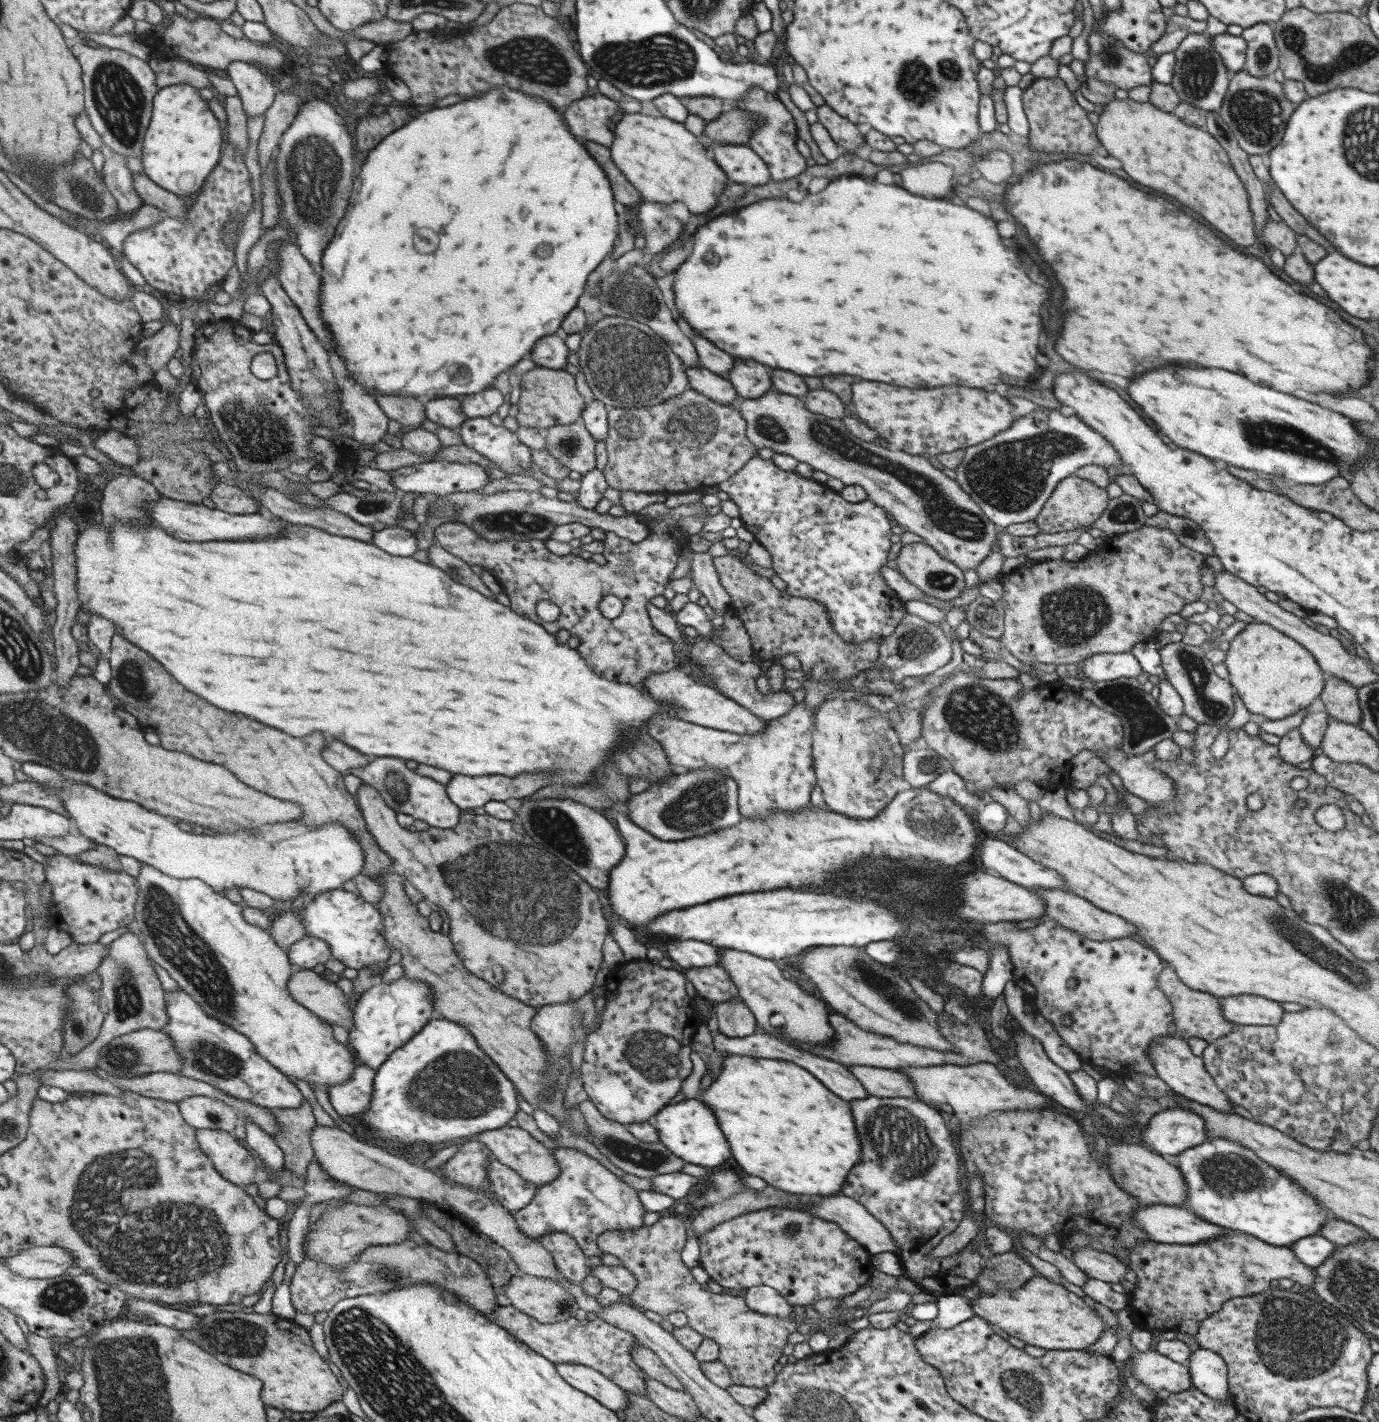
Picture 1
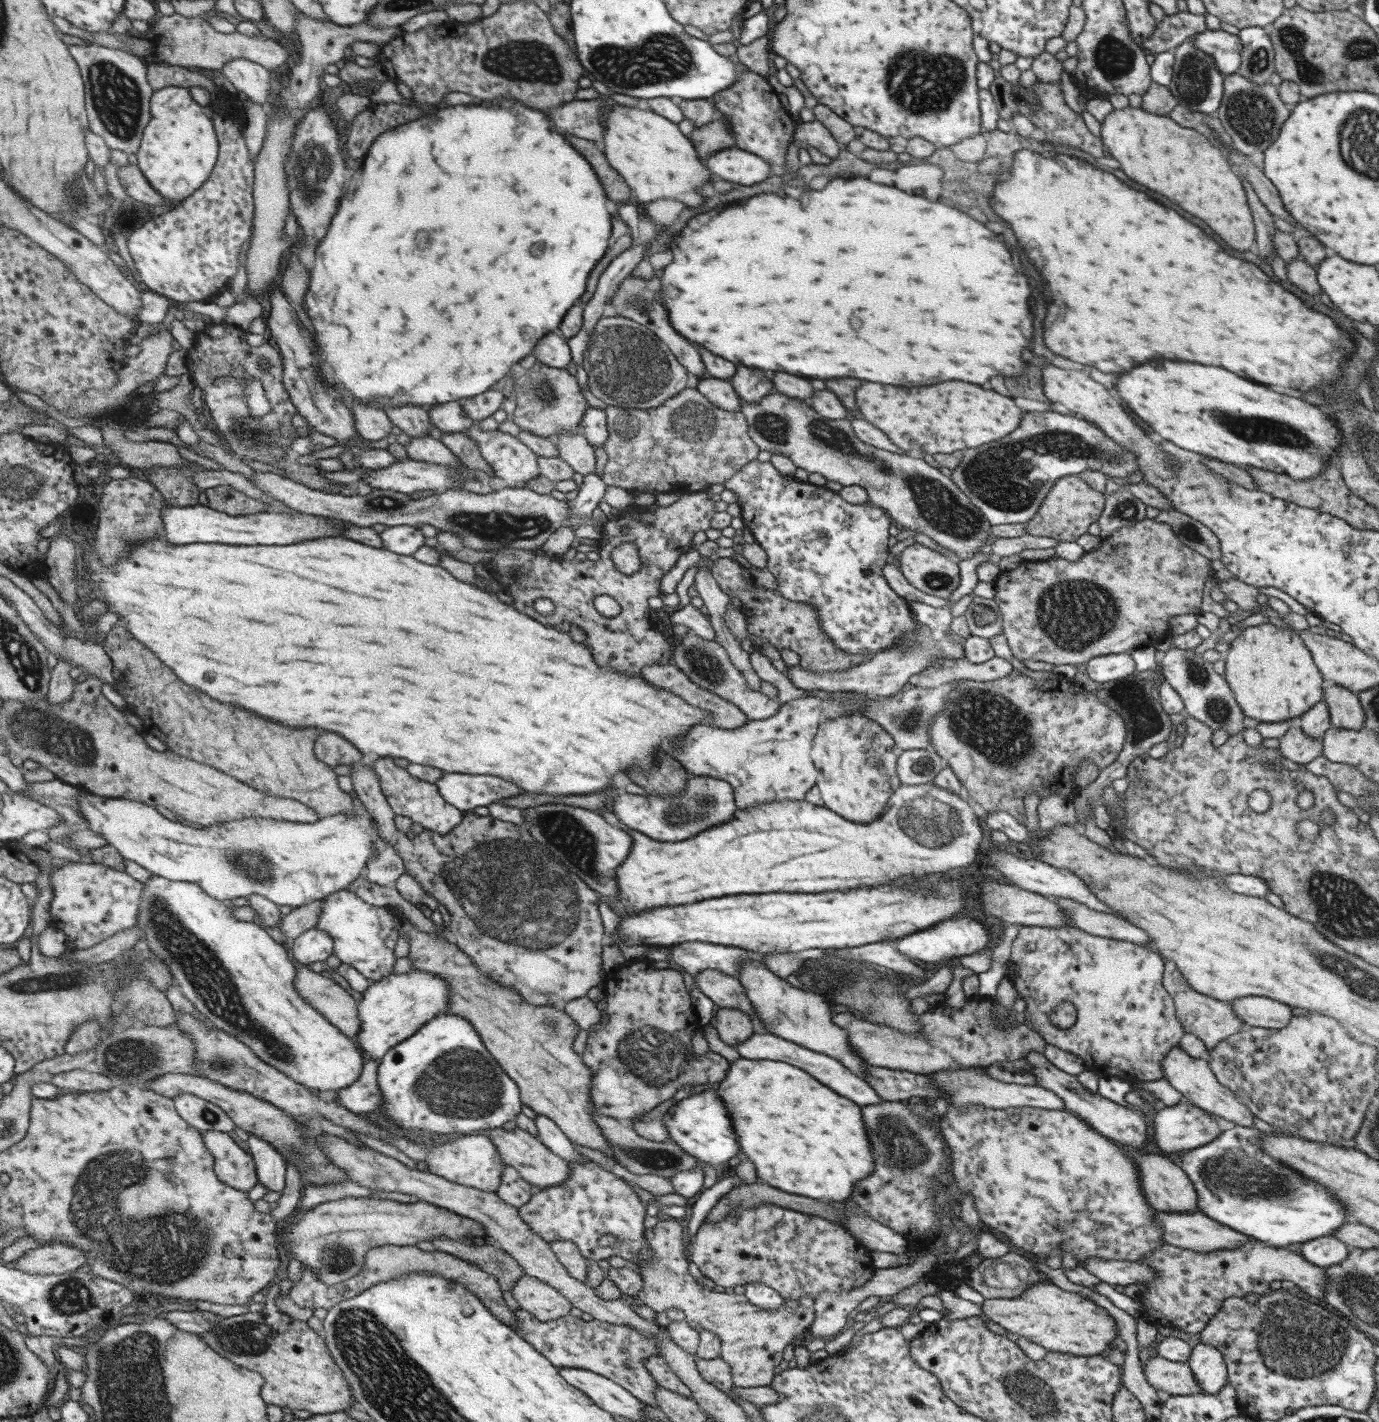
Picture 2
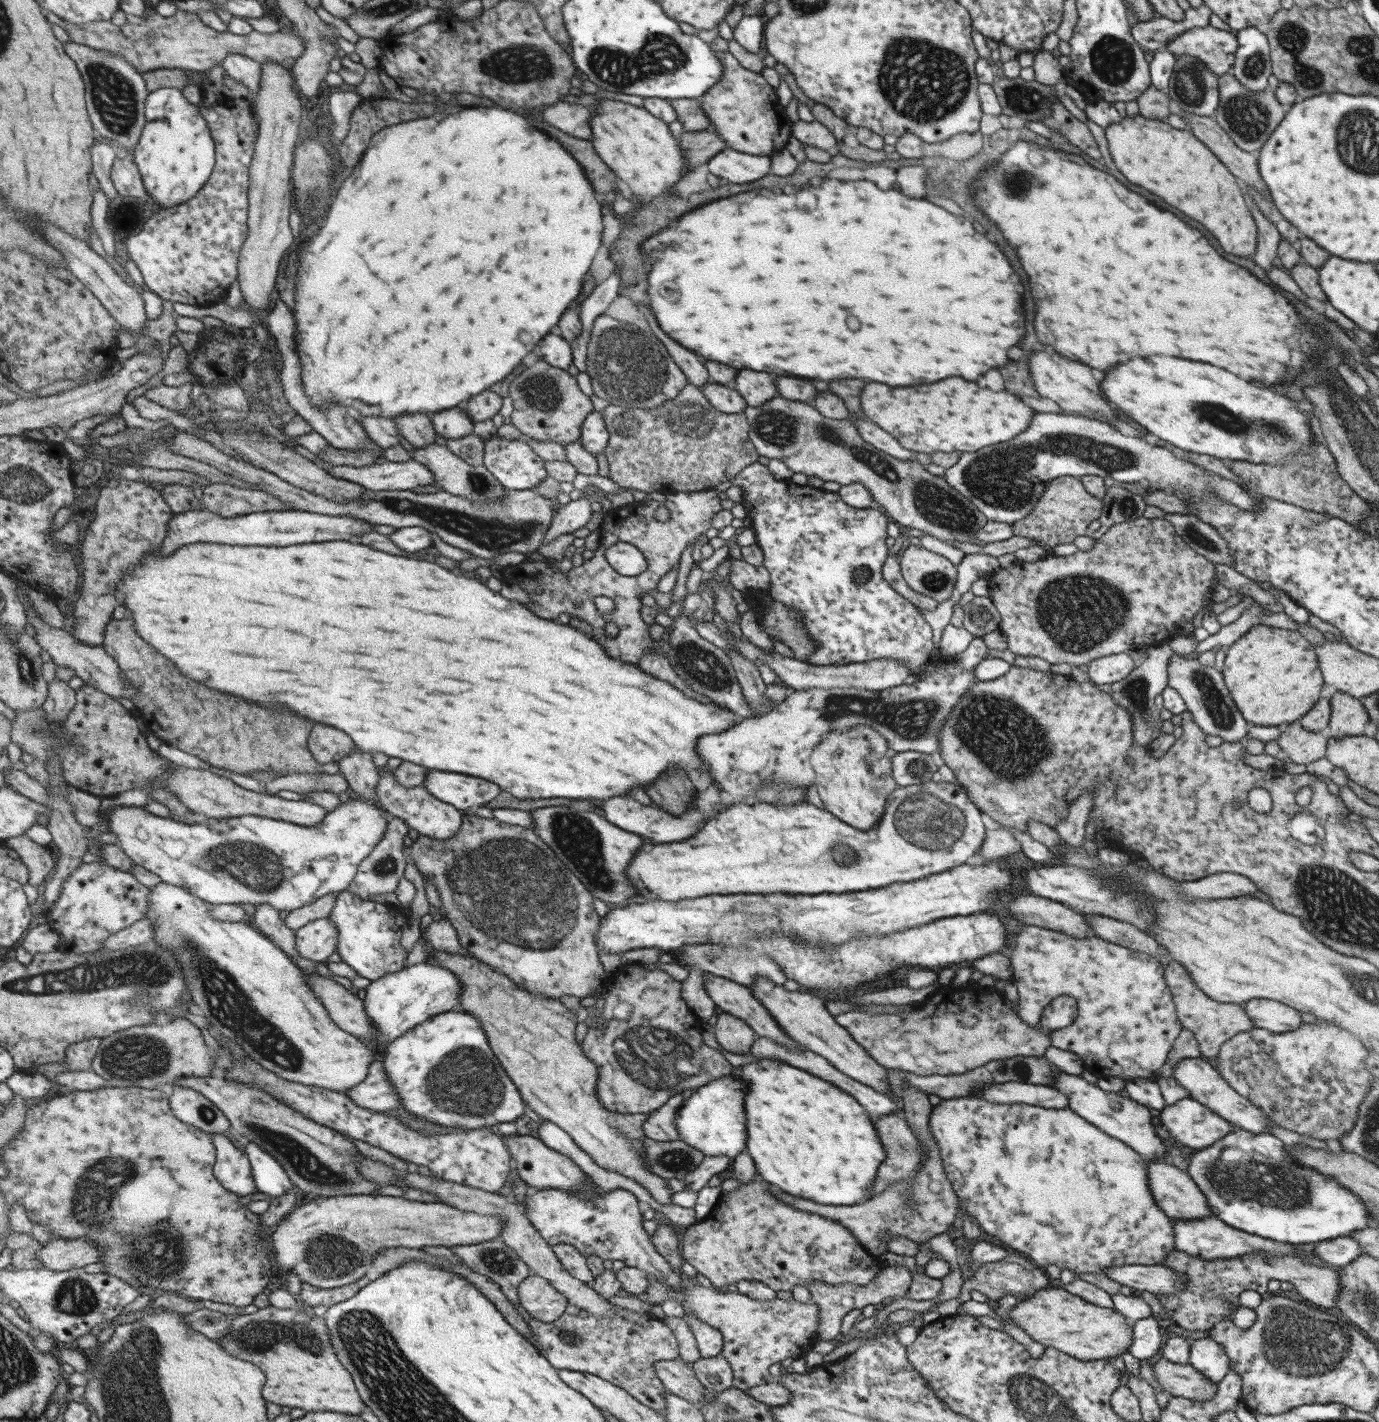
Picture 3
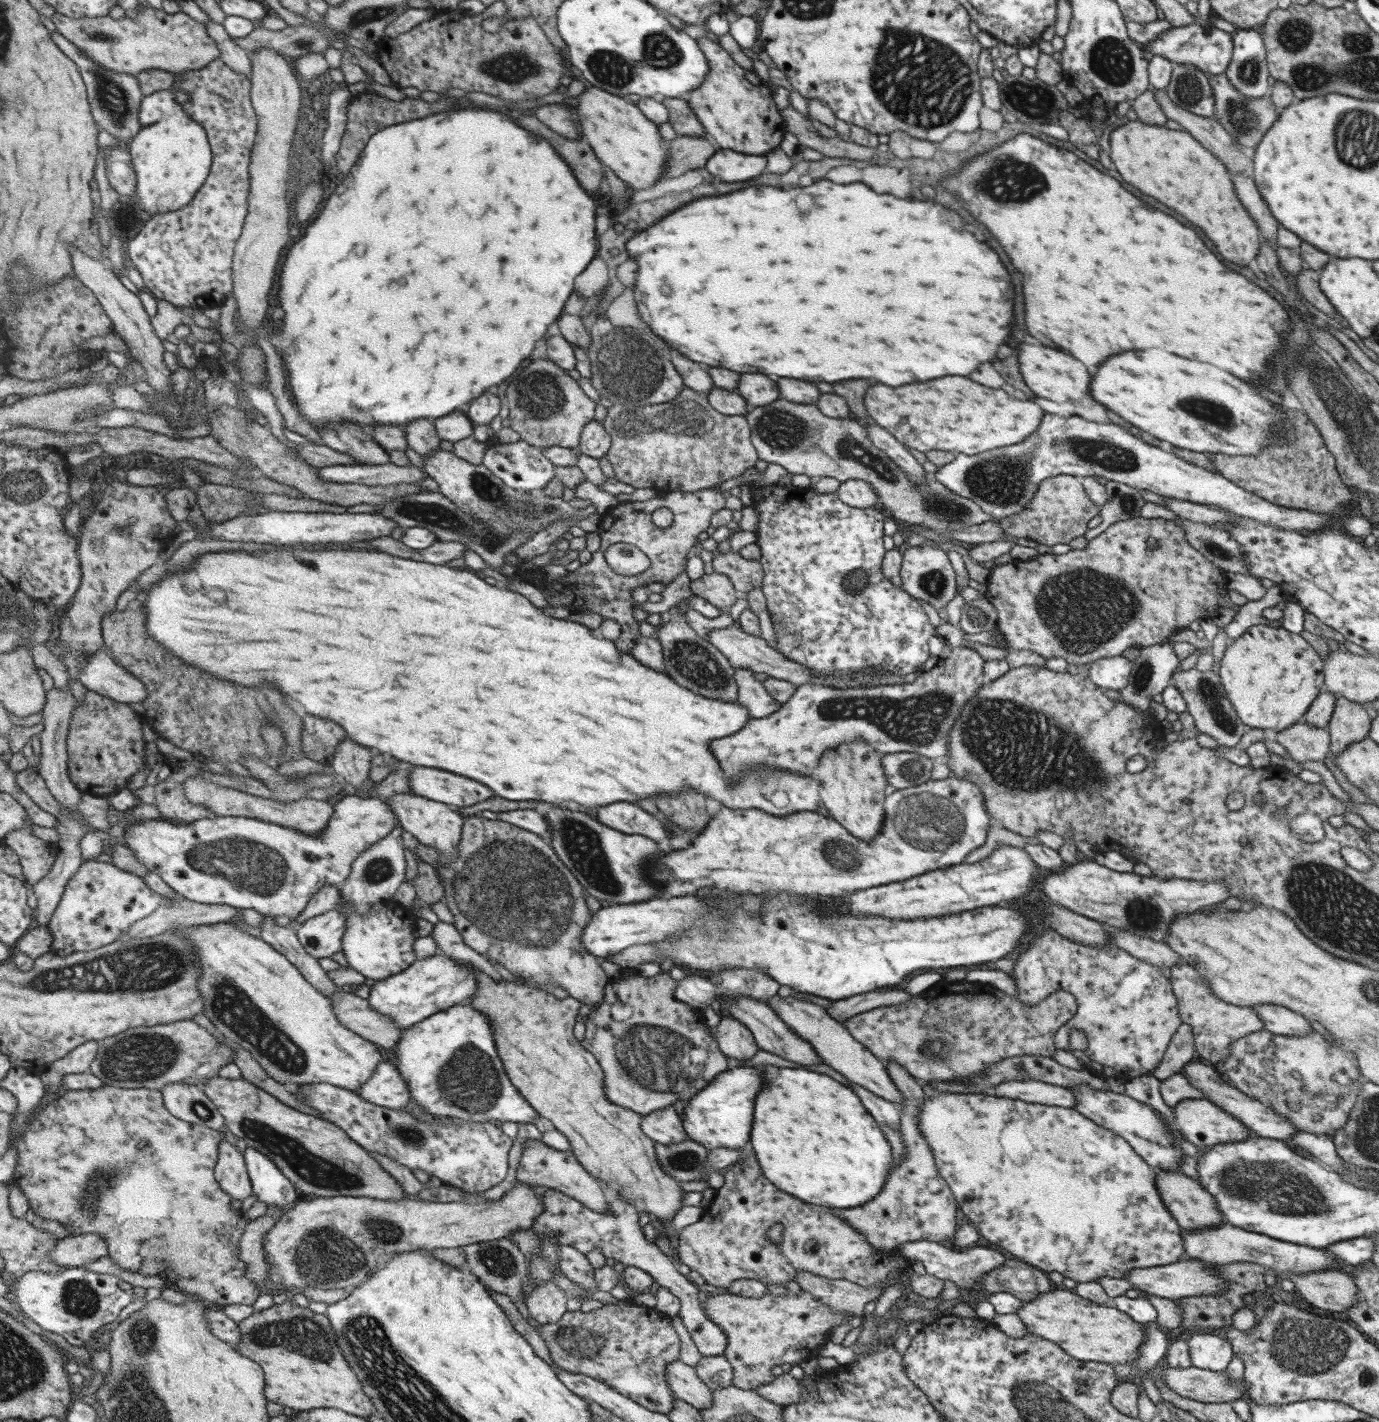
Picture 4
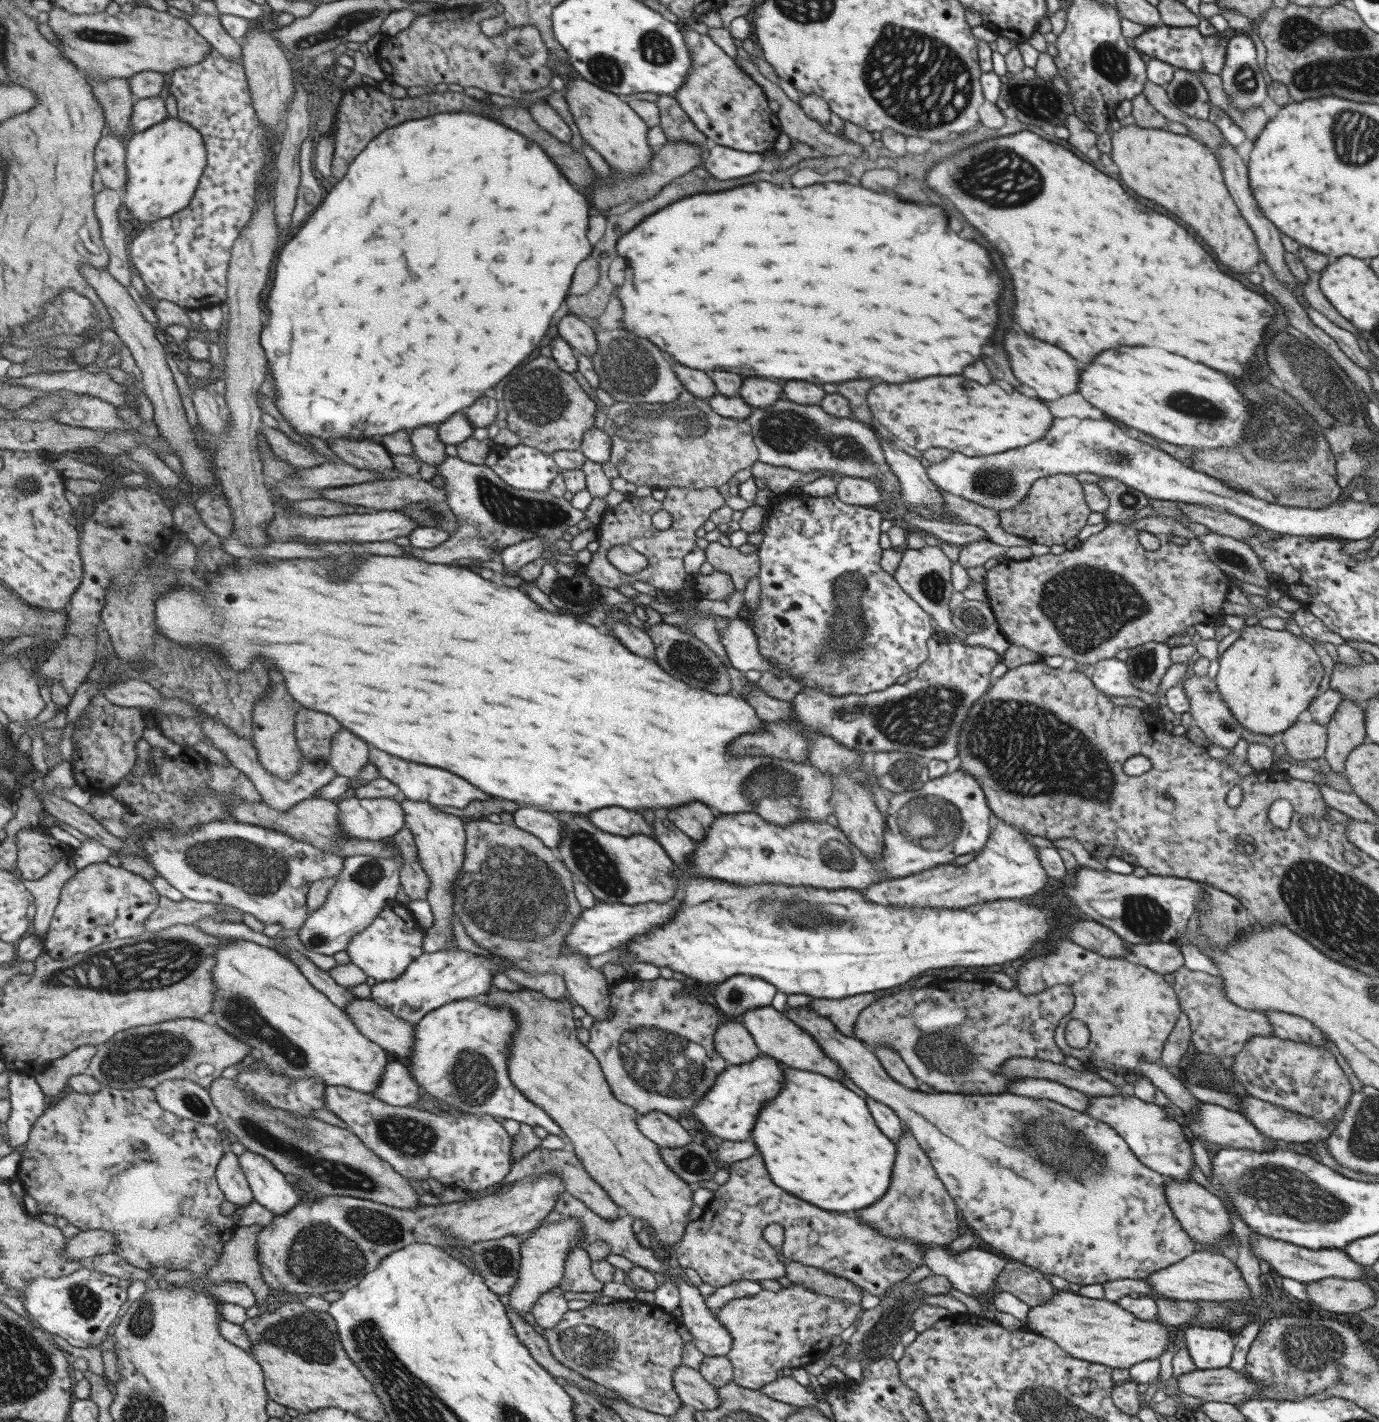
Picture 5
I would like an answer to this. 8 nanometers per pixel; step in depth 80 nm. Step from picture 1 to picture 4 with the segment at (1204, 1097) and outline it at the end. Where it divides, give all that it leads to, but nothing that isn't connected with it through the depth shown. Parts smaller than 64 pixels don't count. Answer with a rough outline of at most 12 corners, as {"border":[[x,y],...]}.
{"border":[[1194,1059],[1179,1073],[1256,1137],[1287,1142],[1285,1117]]}

